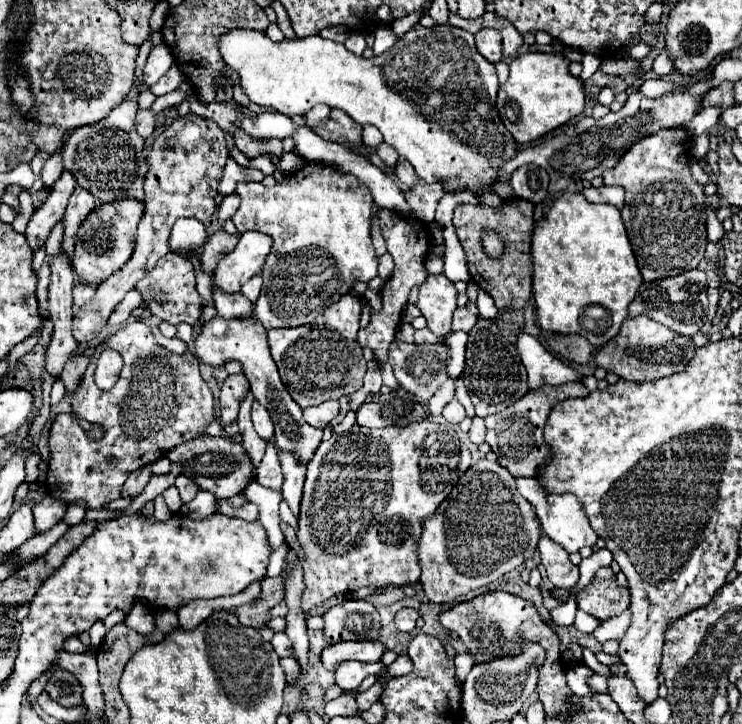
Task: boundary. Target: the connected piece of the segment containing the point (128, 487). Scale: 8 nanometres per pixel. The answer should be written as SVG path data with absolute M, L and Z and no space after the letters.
M149 466L131 472L129 478L127 478L127 482L125 482L125 496L133 498L133 496L141 494L143 488L145 488L145 484L151 480L151 476L153 476L153 472L149 472Z

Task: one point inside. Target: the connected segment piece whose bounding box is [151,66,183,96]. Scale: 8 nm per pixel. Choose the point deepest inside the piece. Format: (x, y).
(169, 82)

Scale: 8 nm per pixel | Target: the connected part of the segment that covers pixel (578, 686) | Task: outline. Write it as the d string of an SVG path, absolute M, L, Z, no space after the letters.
M585 664L569 668L567 682L571 684L569 688L573 690L573 694L577 694L577 696L593 696L595 694L595 690L587 684L587 676L589 676L589 668Z

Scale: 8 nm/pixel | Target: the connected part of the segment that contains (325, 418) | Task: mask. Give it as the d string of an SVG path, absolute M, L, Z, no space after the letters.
M327 400L319 406L311 406L311 408L305 408L303 410L303 420L311 426L317 426L317 428L325 428L339 412L339 402L337 400Z

